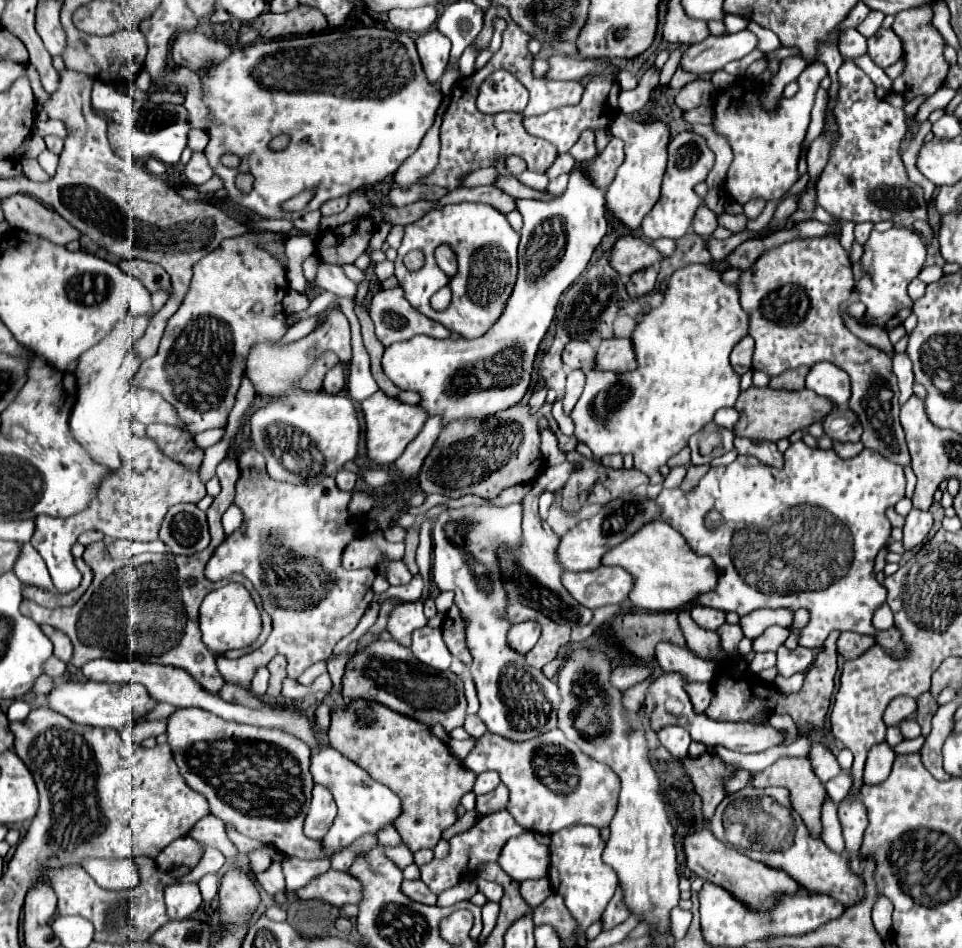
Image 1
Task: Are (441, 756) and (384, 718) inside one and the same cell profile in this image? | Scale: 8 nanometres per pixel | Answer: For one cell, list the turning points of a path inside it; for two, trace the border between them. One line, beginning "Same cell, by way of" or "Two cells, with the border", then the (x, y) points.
Same cell, by way of (439, 760)

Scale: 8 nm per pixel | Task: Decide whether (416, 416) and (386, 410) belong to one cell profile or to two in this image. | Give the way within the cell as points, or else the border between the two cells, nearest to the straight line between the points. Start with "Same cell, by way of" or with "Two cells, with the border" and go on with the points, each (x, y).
Same cell, by way of (402, 417)

